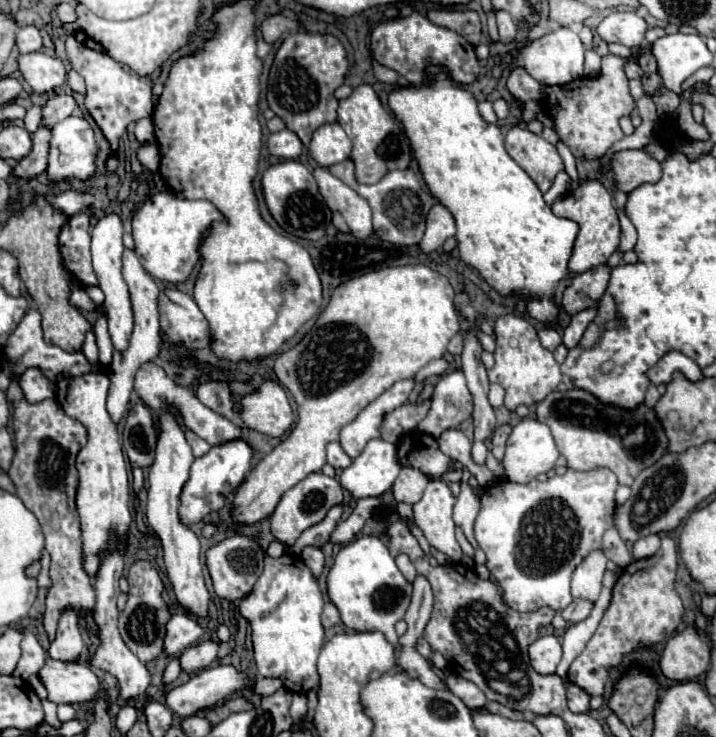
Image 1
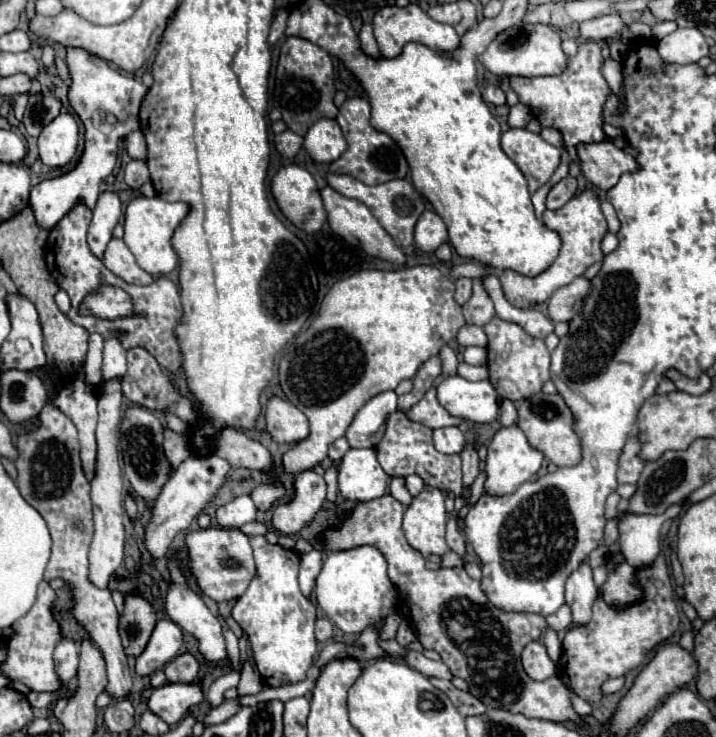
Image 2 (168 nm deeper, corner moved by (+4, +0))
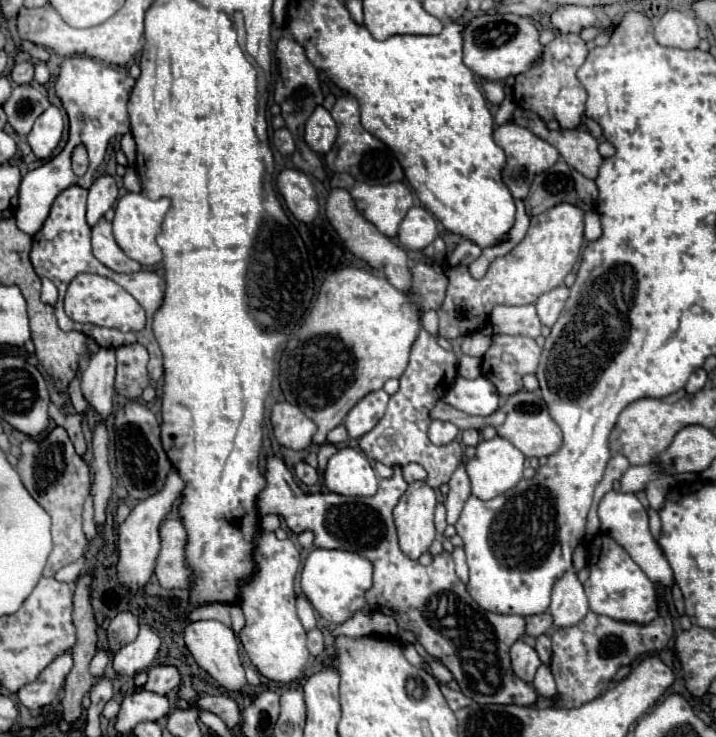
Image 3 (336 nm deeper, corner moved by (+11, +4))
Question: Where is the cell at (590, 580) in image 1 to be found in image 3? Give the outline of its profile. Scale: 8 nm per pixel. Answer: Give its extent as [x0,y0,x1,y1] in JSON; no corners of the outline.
[548,571,588,627]

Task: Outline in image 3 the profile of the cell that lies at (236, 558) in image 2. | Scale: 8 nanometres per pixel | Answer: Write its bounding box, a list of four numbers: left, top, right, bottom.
[154,519,190,589]

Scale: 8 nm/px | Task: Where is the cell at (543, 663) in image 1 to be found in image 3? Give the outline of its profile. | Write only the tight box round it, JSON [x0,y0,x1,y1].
[510,639,540,683]

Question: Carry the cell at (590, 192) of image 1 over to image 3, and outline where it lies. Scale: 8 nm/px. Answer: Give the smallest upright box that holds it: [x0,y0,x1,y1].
[438,203,584,339]

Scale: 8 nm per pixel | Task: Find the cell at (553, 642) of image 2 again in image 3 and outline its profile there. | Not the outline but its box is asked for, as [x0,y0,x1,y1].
[536,635,552,665]

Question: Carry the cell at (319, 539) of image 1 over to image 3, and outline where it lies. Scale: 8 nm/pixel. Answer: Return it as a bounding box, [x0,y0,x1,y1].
[318,443,338,471]

